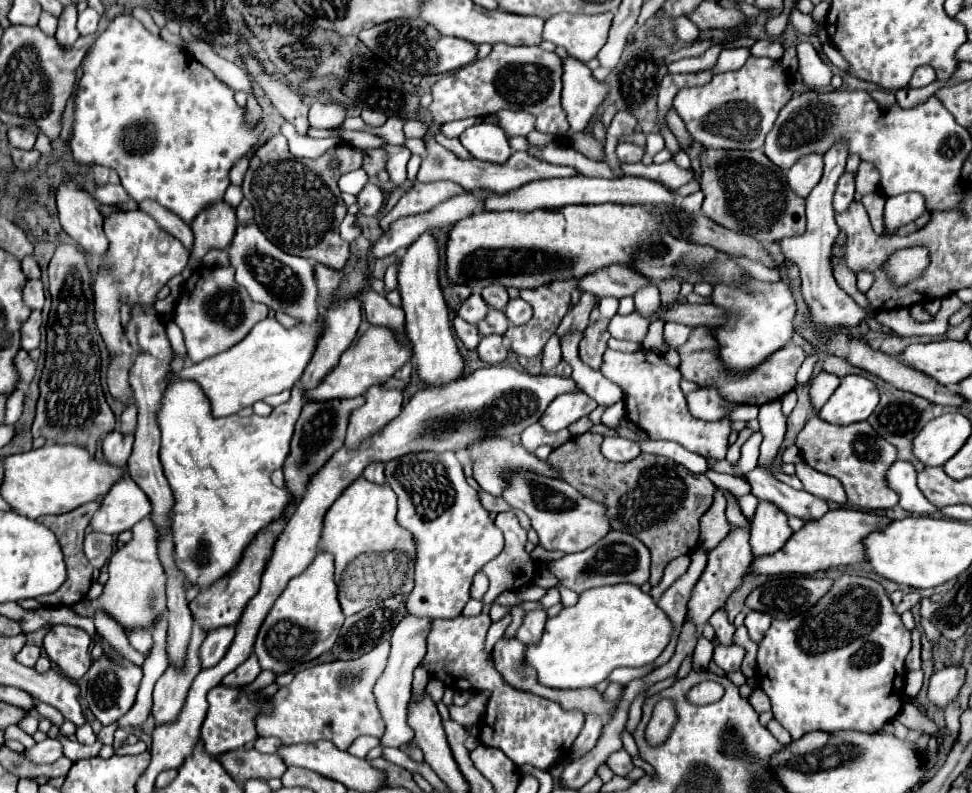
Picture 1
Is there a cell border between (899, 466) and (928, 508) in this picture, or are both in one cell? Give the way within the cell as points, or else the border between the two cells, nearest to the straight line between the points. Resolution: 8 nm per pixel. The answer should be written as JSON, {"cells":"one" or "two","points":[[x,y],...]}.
{"cells":"one","points":[[908,491]]}

